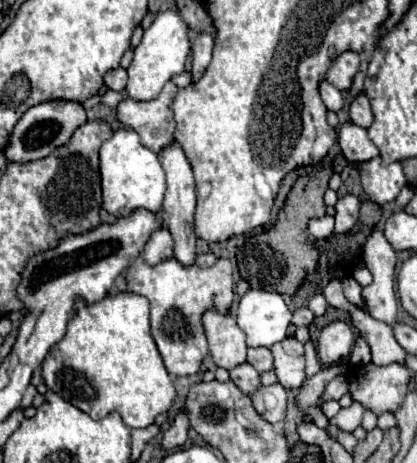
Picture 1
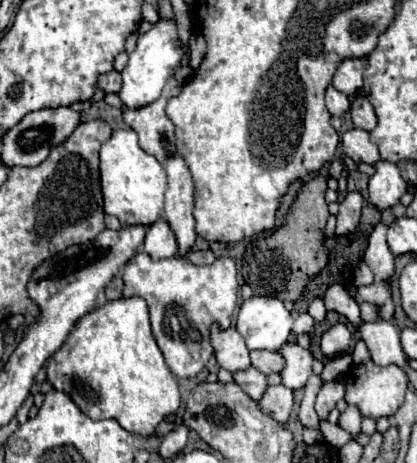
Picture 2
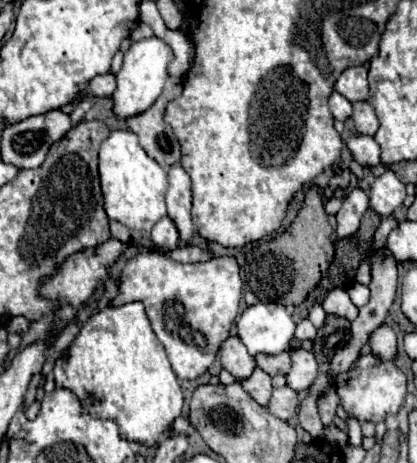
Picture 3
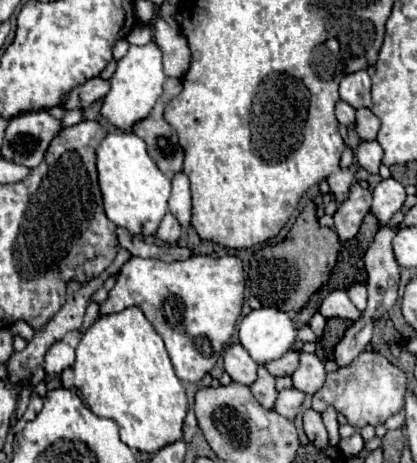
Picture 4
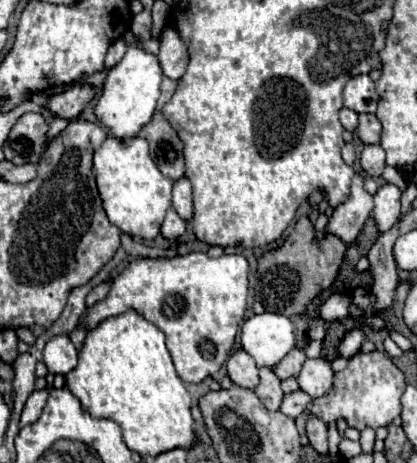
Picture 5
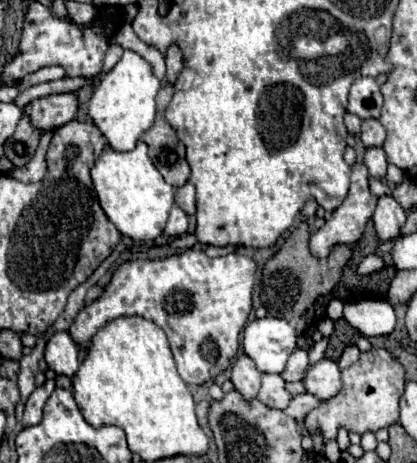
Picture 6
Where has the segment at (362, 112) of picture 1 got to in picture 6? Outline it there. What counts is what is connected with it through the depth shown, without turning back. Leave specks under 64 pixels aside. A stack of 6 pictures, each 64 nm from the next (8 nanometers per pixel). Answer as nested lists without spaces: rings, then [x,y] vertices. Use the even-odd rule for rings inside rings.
[[[370,118],[370,120],[362,120],[362,132],[360,132],[360,140],[366,148],[372,148],[372,146],[384,146],[384,140],[386,140],[386,130],[384,126]]]

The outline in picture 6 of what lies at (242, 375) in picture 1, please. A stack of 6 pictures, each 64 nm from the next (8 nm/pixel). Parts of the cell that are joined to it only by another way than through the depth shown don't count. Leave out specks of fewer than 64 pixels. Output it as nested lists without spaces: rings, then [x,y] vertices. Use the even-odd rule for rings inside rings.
[[[262,374],[262,388],[258,392],[258,400],[264,402],[268,408],[278,408],[284,410],[292,396],[286,390],[286,382],[278,374]]]

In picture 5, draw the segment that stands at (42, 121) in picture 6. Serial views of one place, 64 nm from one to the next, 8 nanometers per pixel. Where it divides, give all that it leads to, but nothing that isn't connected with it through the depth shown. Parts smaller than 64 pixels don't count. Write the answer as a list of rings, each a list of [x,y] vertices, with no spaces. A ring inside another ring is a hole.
[[[76,86],[68,92],[56,94],[56,96],[48,96],[46,100],[42,100],[42,108],[46,108],[48,112],[52,112],[56,118],[68,118],[74,120],[82,108],[86,106],[86,102],[94,96],[94,88],[92,86]]]

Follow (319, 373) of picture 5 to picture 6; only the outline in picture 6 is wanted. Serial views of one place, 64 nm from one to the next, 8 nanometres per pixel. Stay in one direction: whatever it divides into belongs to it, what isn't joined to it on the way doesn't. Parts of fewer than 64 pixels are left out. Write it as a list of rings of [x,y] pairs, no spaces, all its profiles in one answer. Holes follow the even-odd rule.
[[[320,360],[308,368],[306,378],[302,382],[310,394],[328,400],[336,396],[336,392],[340,392],[342,370],[334,360]]]

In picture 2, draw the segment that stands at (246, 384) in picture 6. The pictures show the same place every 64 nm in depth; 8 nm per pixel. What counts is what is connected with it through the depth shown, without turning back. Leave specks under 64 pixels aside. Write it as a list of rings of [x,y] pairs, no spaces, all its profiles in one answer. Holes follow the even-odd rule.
[[[212,326],[212,346],[220,368],[226,368],[234,374],[252,366],[246,342],[236,328],[218,330],[218,326]]]

